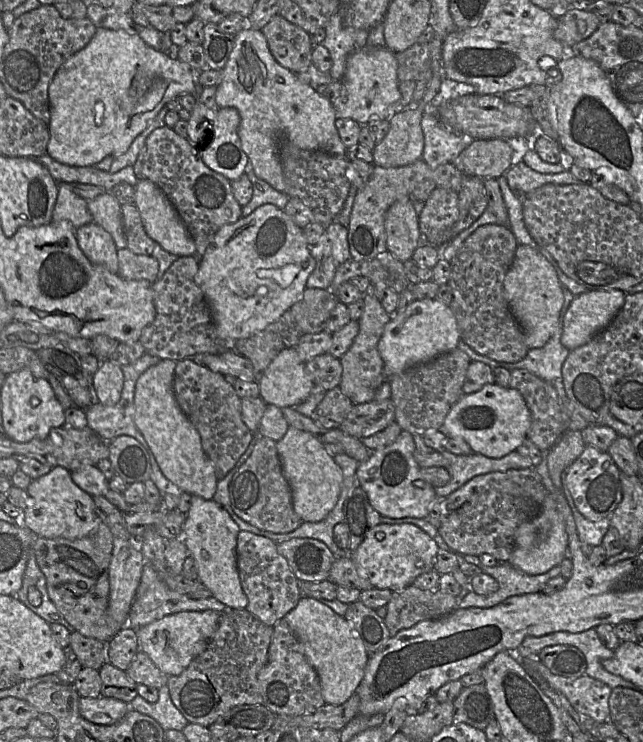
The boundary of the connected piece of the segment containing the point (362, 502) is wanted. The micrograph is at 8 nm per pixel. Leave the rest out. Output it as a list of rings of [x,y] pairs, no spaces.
[[[354,487],[343,506],[344,519],[351,535],[348,553],[360,545],[367,533],[380,523],[381,515],[371,506],[361,487]]]

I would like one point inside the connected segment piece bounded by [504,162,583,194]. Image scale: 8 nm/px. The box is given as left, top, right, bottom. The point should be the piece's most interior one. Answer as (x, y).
(521, 178)

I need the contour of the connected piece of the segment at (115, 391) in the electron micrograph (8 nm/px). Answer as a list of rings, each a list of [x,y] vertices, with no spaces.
[[[109,359],[101,361],[93,378],[97,403],[111,406],[121,397],[124,384],[123,367]]]

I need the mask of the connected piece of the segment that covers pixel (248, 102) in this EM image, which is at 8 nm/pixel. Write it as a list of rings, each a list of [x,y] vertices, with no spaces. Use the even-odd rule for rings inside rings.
[[[246,27],[234,35],[234,47],[222,68],[222,80],[216,87],[215,100],[220,108],[234,107],[240,115],[238,134],[242,148],[254,173],[277,191],[285,193],[286,184],[280,161],[280,143],[288,141],[300,149],[324,151],[344,157],[347,147],[341,141],[335,121],[333,104],[311,86],[303,83],[291,70],[281,66],[271,54],[266,37],[260,30]]]

